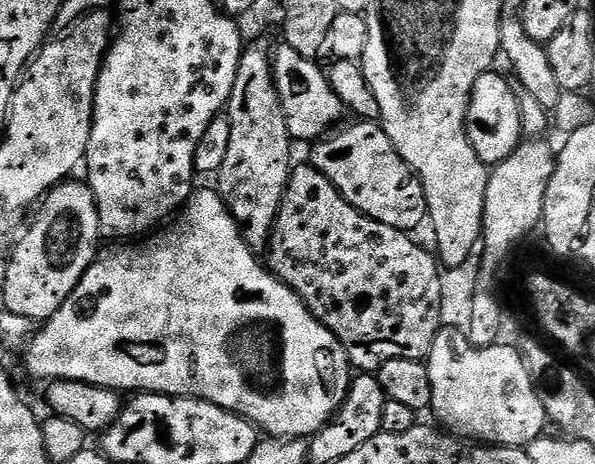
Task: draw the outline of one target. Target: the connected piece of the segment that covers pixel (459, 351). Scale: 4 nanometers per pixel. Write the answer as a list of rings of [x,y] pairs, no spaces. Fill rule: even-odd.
[[[441,326],[426,360],[432,390],[430,411],[431,414],[436,414],[435,422],[445,432],[465,441],[475,441],[480,445],[527,448],[529,443],[545,434],[544,423],[546,427],[549,418],[544,411],[540,392],[532,381],[532,373],[524,361],[523,354],[517,348],[515,351],[512,347],[504,346],[476,347],[461,328],[459,331],[456,327]]]

